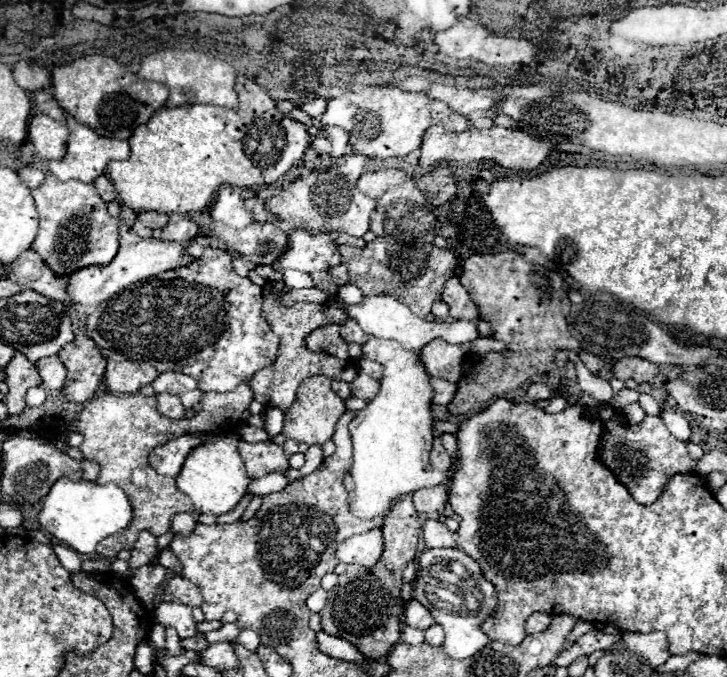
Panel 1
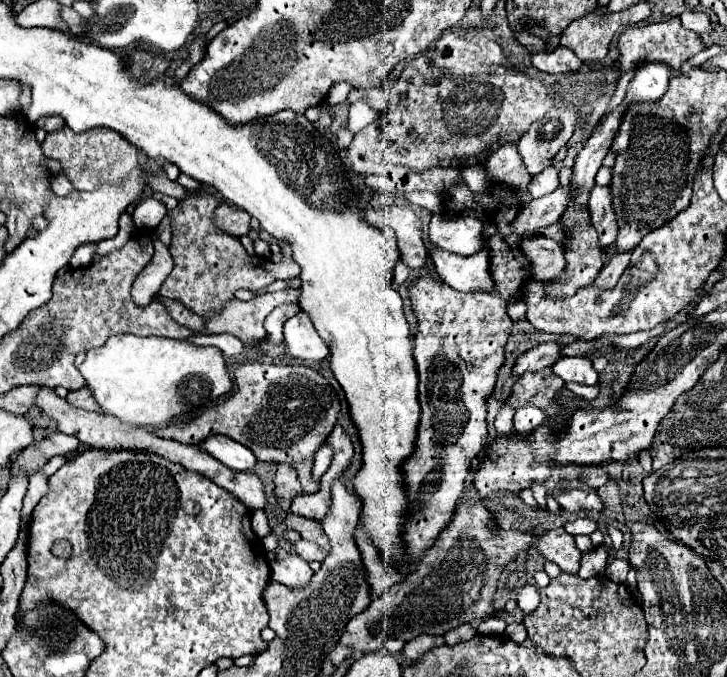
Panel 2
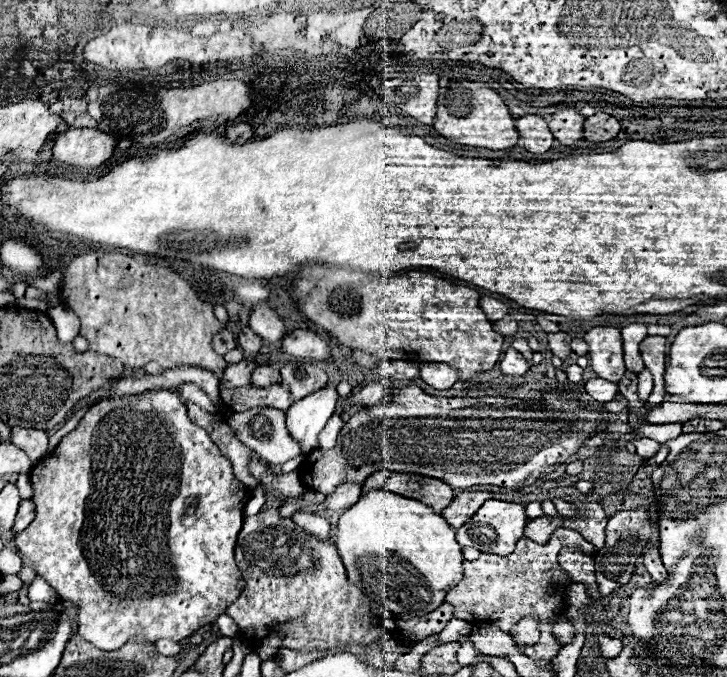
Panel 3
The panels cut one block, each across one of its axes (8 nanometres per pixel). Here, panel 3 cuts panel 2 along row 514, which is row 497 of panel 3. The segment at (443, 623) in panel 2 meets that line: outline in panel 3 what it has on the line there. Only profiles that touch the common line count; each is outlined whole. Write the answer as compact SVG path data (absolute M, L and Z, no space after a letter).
M458 492L440 514L450 522L452 528L460 528L492 496L492 492Z

